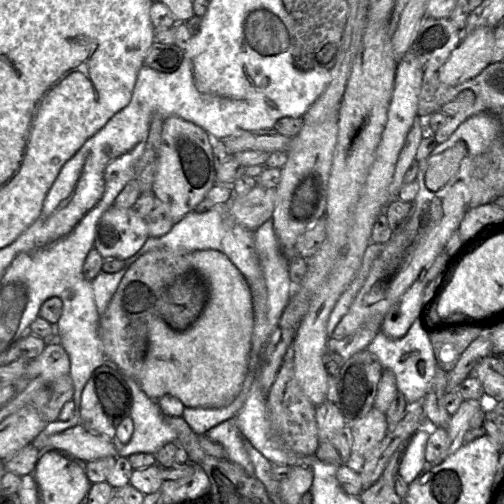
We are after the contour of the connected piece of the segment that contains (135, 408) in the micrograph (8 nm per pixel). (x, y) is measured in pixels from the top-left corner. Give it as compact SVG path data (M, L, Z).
M126 376L126 382L133 397L130 417L134 431L127 444L118 444L118 456L128 458L137 453L155 455L165 444L177 442L177 432L167 422L167 417L174 416L164 414L157 400L145 394L137 379Z

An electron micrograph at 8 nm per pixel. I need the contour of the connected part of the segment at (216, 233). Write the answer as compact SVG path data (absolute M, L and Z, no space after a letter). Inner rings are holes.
M229 203L216 206L209 211L199 213L195 210L189 212L184 217L182 217L179 221L174 222L173 227L171 230L161 237L148 237L144 245L138 251L139 256L135 258L135 261L143 254L148 251L155 250L155 249L164 249L170 251L174 254L186 254L188 252L192 252L195 250L207 250L207 249L214 249L221 251L224 253L232 263L238 268L238 270L243 274L245 279L247 280L253 298L253 309L254 309L254 330L252 334L252 343L251 349L249 352L249 368L255 371L255 365L259 362L259 348L261 349L264 341L264 331L267 325L267 313L268 313L268 295L266 290L266 284L263 277L262 267L260 265L260 259L258 252L255 247L255 239L254 239L254 232L250 231L241 225L237 224L234 219L230 216L229 213Z

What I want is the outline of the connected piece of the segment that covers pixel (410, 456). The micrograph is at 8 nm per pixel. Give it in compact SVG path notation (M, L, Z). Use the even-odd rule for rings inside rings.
M427 422L408 442L399 467L399 474L408 484L413 482L426 467L426 445L436 428L438 427L433 423Z

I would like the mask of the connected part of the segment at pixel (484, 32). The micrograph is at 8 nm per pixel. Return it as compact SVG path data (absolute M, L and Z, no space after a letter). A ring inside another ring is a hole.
M479 27L463 34L460 43L439 70L440 81L456 86L476 77L491 63L494 44L494 28L491 27Z

